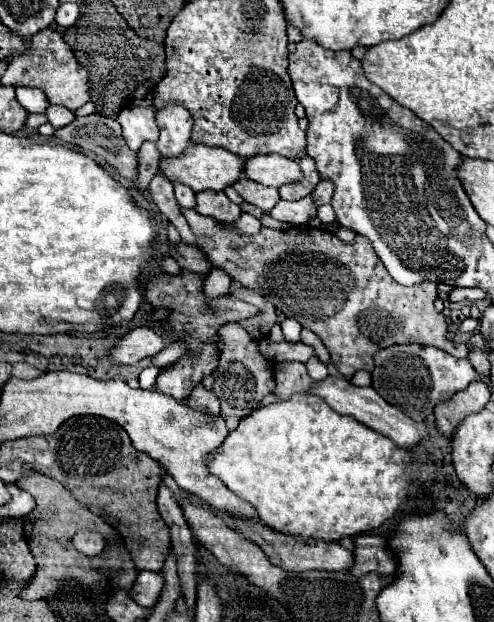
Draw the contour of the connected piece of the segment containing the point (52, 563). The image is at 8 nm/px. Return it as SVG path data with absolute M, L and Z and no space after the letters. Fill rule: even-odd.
M28 474L22 480L16 482L20 488L24 488L26 492L30 492L36 500L36 510L30 512L24 518L24 536L26 542L30 546L32 556L36 558L36 574L32 578L32 582L20 590L20 598L24 600L40 600L40 598L48 598L52 596L52 592L56 590L58 582L62 578L78 578L80 582L88 584L88 586L98 586L102 584L102 588L124 588L130 590L130 586L134 584L138 570L134 568L134 562L128 554L128 550L124 550L122 546L116 544L114 536L112 536L112 528L96 514L92 514L86 506L82 506L78 500L72 498L72 494L68 494L68 490L64 486L60 486L60 482L42 476L42 474ZM78 530L96 530L106 534L108 538L108 546L106 550L96 556L82 556L80 552L76 552L76 548L72 546L72 536Z

